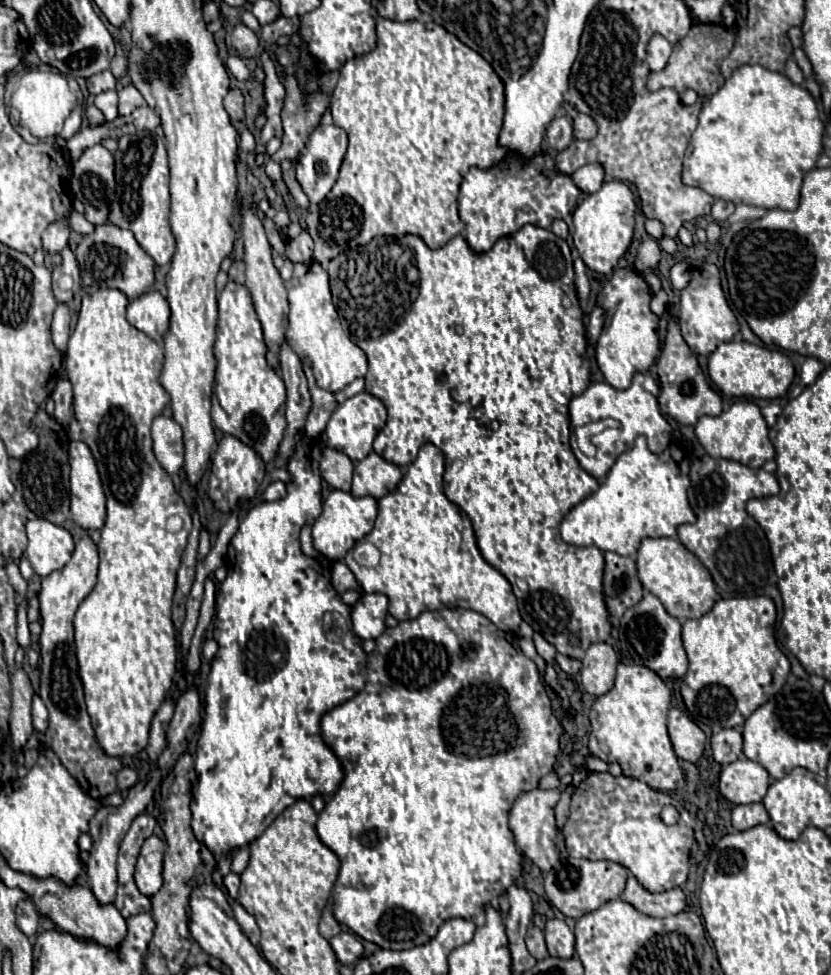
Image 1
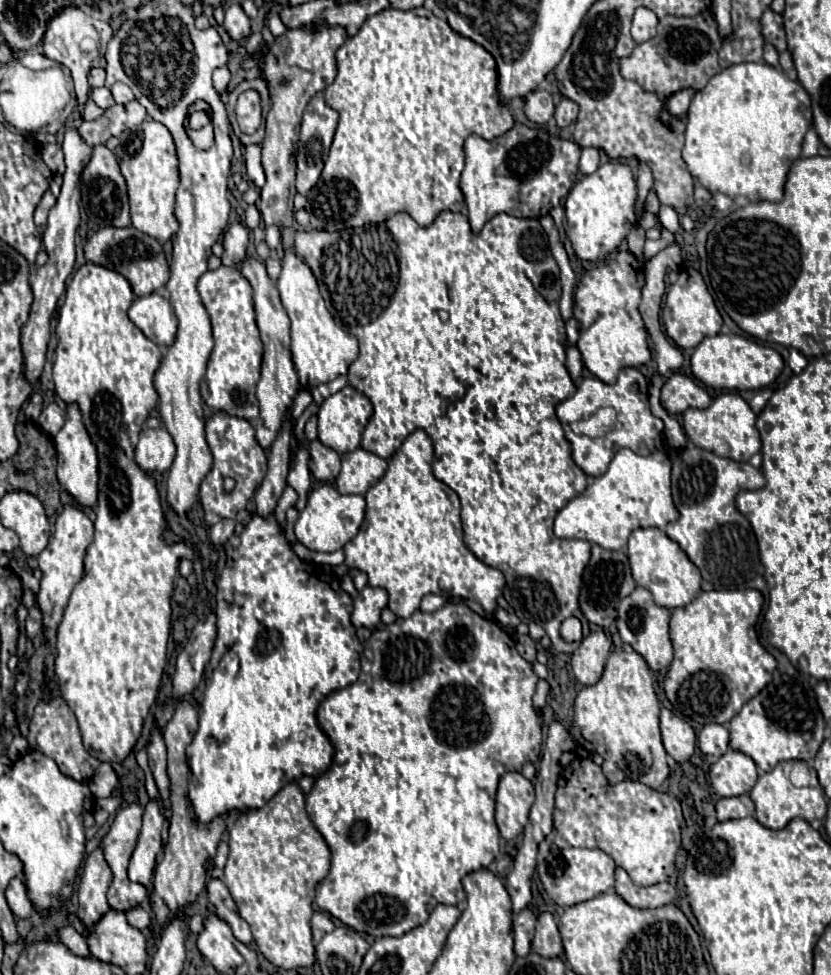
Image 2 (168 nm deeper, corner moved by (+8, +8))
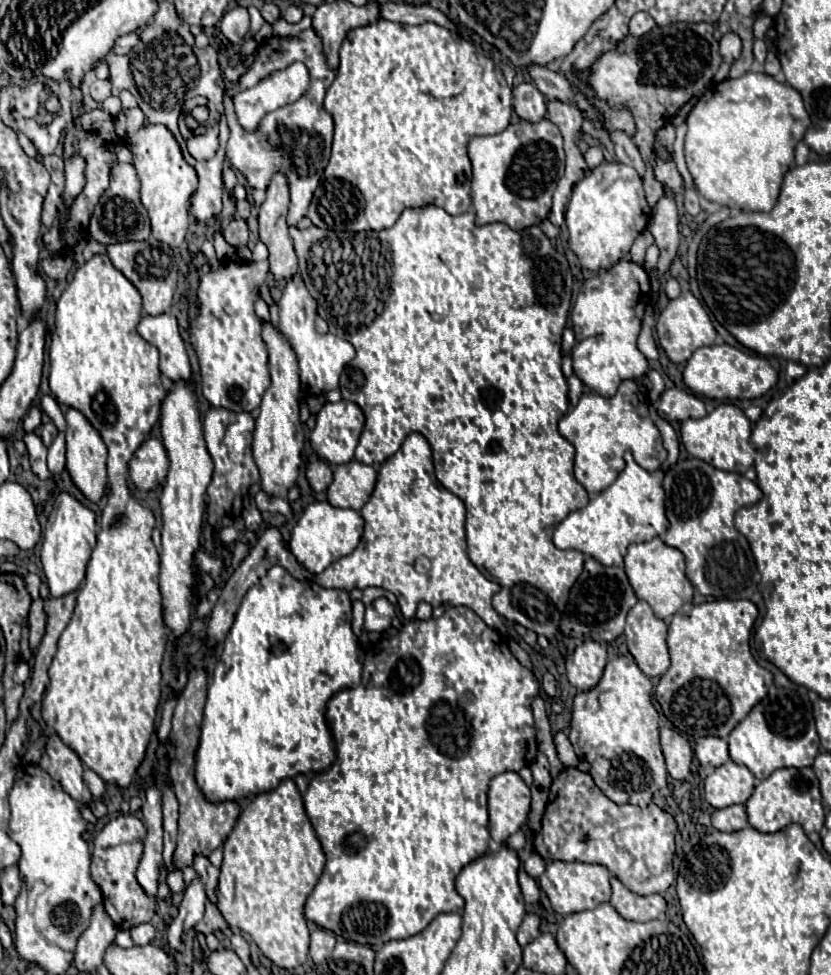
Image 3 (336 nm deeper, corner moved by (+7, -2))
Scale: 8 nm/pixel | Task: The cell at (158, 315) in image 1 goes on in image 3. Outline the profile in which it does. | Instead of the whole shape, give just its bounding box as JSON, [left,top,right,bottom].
[137,313,191,381]

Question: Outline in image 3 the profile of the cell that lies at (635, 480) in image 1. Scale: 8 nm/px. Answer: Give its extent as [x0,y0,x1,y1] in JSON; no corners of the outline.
[553,455,669,565]

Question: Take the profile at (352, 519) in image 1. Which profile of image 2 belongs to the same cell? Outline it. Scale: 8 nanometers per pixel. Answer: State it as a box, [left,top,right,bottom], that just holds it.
[294,483,366,553]

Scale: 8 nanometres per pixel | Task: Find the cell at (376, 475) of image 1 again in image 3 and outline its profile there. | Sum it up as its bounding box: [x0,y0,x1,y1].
[327,461,377,511]

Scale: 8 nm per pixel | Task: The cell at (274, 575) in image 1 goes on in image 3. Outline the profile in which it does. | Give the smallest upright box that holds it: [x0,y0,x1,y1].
[195,567,364,801]

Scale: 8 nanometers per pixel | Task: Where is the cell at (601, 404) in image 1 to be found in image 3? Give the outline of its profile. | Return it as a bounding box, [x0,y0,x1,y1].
[559,381,667,493]

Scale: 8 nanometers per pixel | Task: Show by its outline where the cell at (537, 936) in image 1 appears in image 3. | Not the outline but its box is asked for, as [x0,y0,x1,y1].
[517,913,541,947]

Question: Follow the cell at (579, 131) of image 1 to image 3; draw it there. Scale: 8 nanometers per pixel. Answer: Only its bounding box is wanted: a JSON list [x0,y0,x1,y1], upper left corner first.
[547,101,583,155]

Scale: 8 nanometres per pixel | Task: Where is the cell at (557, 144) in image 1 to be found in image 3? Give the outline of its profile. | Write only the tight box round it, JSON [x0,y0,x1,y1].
[513,83,547,121]

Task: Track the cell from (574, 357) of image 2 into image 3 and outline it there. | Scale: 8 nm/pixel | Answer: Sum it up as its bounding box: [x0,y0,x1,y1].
[567,375,583,409]

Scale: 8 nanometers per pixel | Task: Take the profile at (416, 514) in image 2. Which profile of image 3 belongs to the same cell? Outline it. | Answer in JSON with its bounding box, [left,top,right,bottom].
[315,433,505,633]

